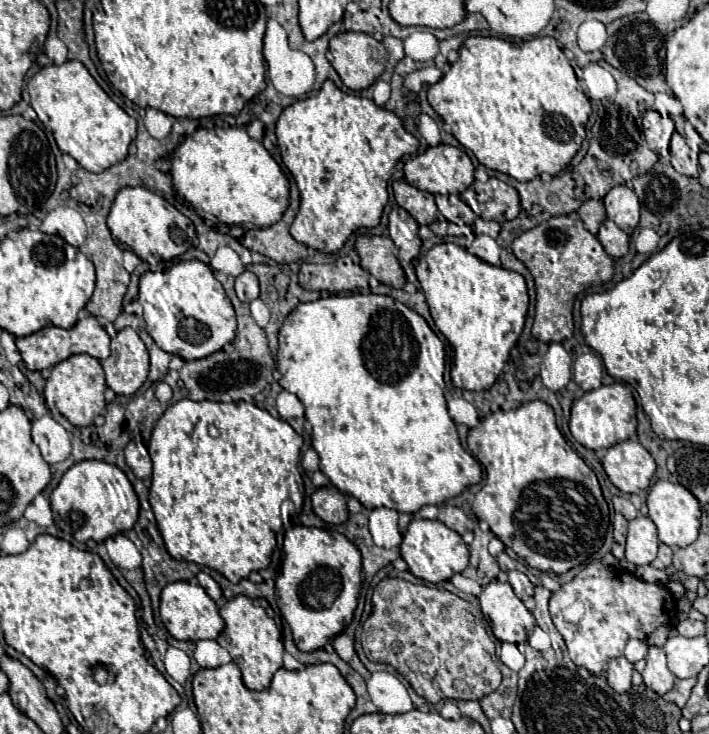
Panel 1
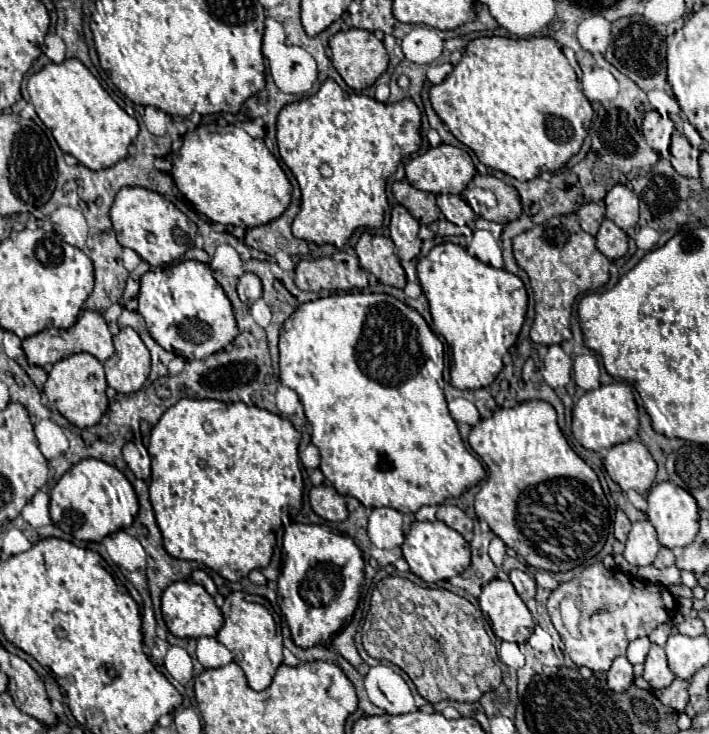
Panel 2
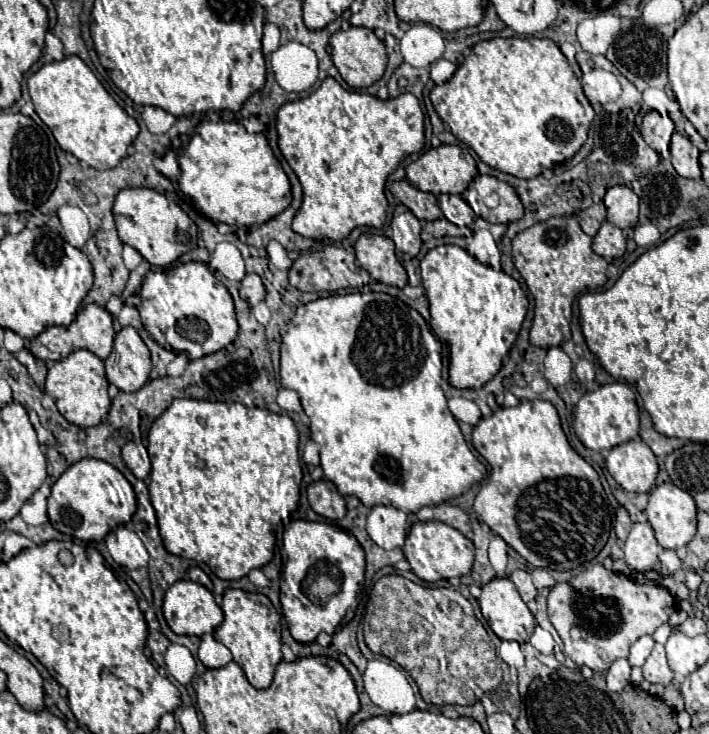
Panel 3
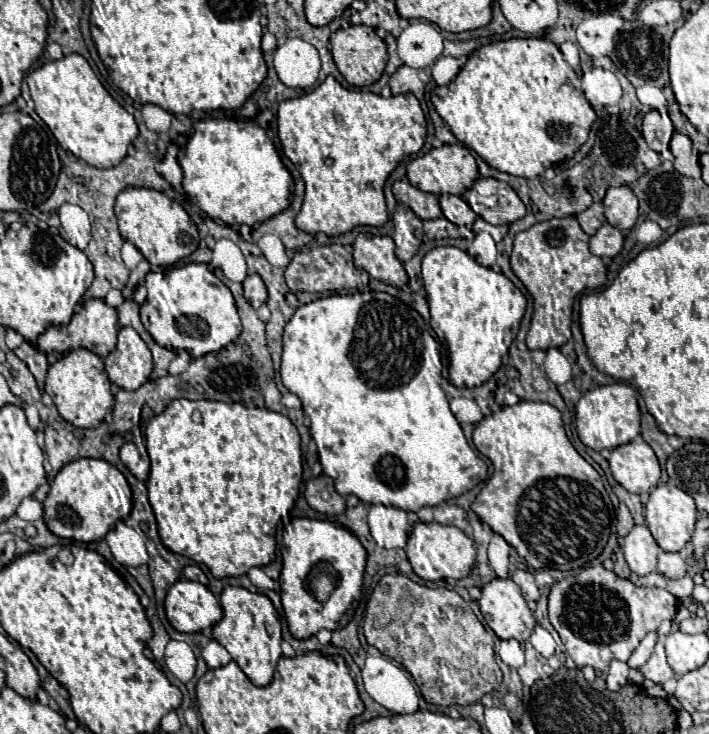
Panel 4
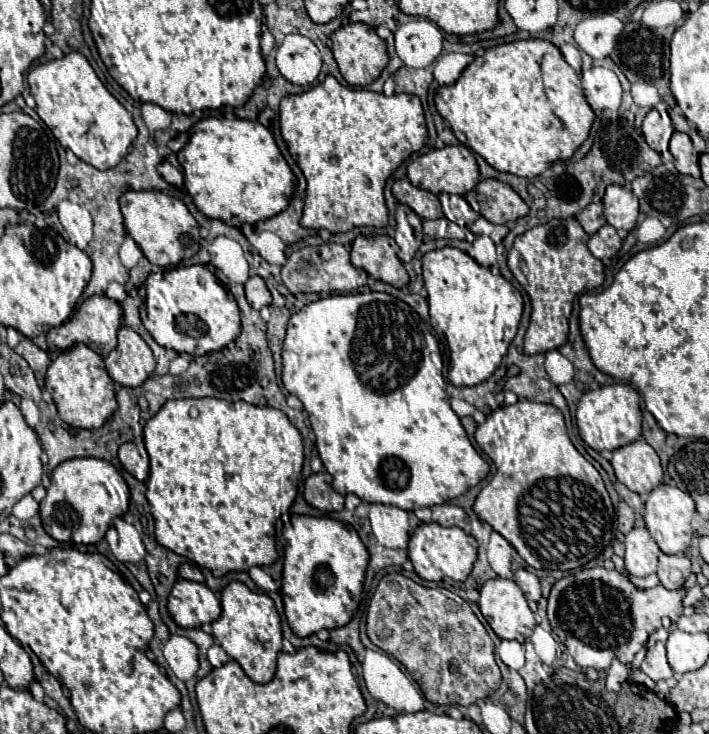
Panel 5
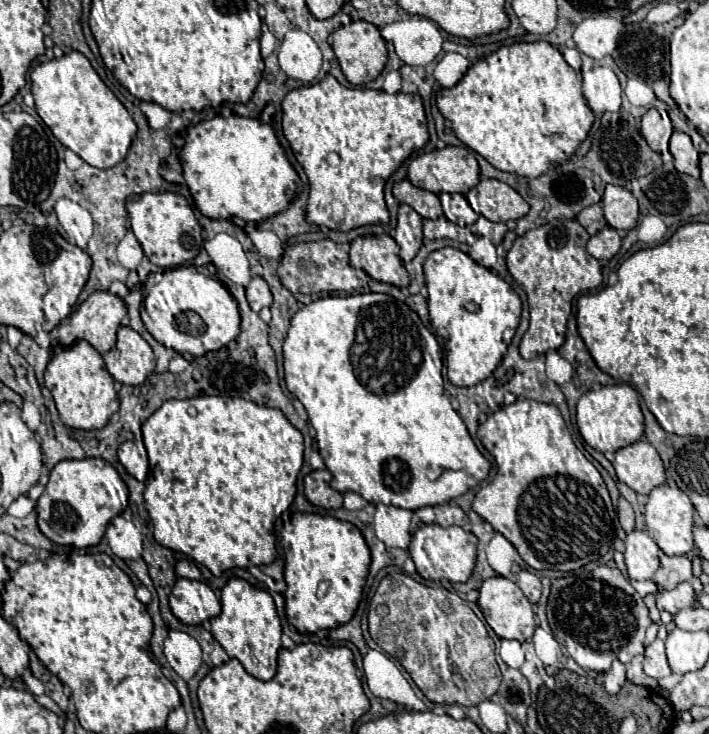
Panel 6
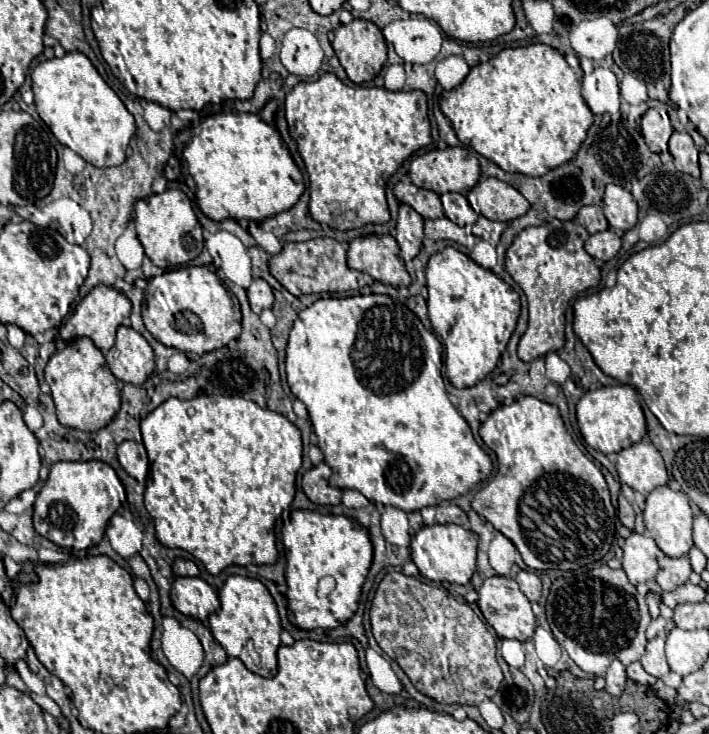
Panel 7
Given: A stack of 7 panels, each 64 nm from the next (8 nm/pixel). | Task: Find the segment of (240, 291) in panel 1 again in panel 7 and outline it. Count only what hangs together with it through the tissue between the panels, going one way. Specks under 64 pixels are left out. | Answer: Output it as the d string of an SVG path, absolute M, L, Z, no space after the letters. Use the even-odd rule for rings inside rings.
M254 280L248 288L248 300L250 300L250 306L256 314L260 314L262 310L266 308L272 308L274 304L274 294L272 294L272 288L262 280Z

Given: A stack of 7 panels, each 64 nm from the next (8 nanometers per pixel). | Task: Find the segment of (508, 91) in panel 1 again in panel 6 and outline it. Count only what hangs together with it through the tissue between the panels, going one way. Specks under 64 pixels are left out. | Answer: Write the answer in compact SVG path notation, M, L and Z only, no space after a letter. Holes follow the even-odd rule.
M548 42L502 46L490 56L474 62L454 88L440 90L436 104L462 144L478 152L494 168L526 178L536 178L548 168L566 162L586 140L594 122L594 112L588 108L582 94L582 78L568 66L560 50Z

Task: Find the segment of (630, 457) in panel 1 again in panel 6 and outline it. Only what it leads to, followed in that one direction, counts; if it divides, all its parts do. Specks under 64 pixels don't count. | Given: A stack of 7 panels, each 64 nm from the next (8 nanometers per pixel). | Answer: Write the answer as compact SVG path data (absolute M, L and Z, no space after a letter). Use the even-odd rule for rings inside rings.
M638 440L626 448L620 448L616 452L614 470L618 480L628 484L638 494L650 494L652 488L666 482L664 464L656 448L646 440Z

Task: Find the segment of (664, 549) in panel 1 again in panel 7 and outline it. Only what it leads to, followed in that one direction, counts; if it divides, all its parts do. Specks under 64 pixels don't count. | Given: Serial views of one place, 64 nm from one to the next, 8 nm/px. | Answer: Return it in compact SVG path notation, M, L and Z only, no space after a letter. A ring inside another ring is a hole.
M660 552L658 564L660 564L660 572L656 576L656 584L662 588L662 592L674 592L678 586L688 582L688 576L692 572L688 556L670 558Z

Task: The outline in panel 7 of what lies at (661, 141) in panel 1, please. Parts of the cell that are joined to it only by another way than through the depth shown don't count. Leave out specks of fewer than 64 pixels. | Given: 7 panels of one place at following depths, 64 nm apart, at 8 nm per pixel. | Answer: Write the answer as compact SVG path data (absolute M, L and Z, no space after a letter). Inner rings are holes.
M650 108L642 116L642 136L648 144L648 148L656 154L666 154L668 152L668 138L674 132L670 118L664 110Z

